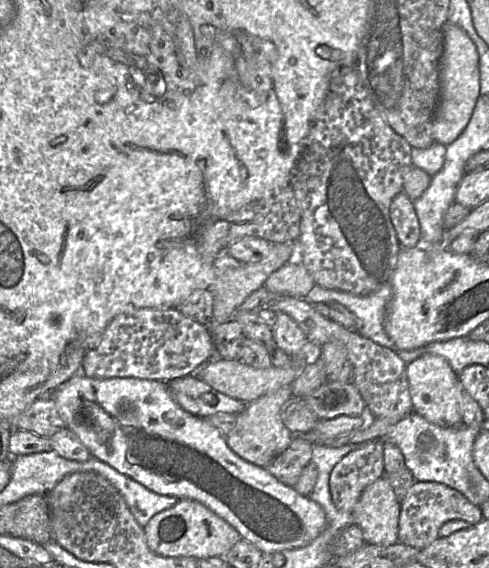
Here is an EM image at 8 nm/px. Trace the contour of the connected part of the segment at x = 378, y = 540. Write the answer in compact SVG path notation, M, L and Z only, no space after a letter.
M382 477L368 485L361 493L352 512L354 524L362 533L366 544L389 546L398 542L401 503L392 486Z

